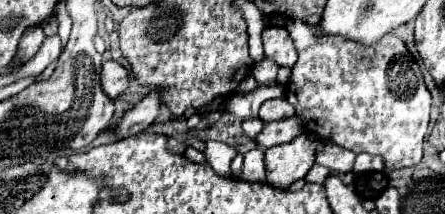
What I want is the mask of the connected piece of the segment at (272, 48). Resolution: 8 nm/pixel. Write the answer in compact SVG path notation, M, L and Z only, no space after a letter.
M268 27L262 33L264 39L264 57L274 59L280 67L294 67L298 53L292 37L284 27Z

